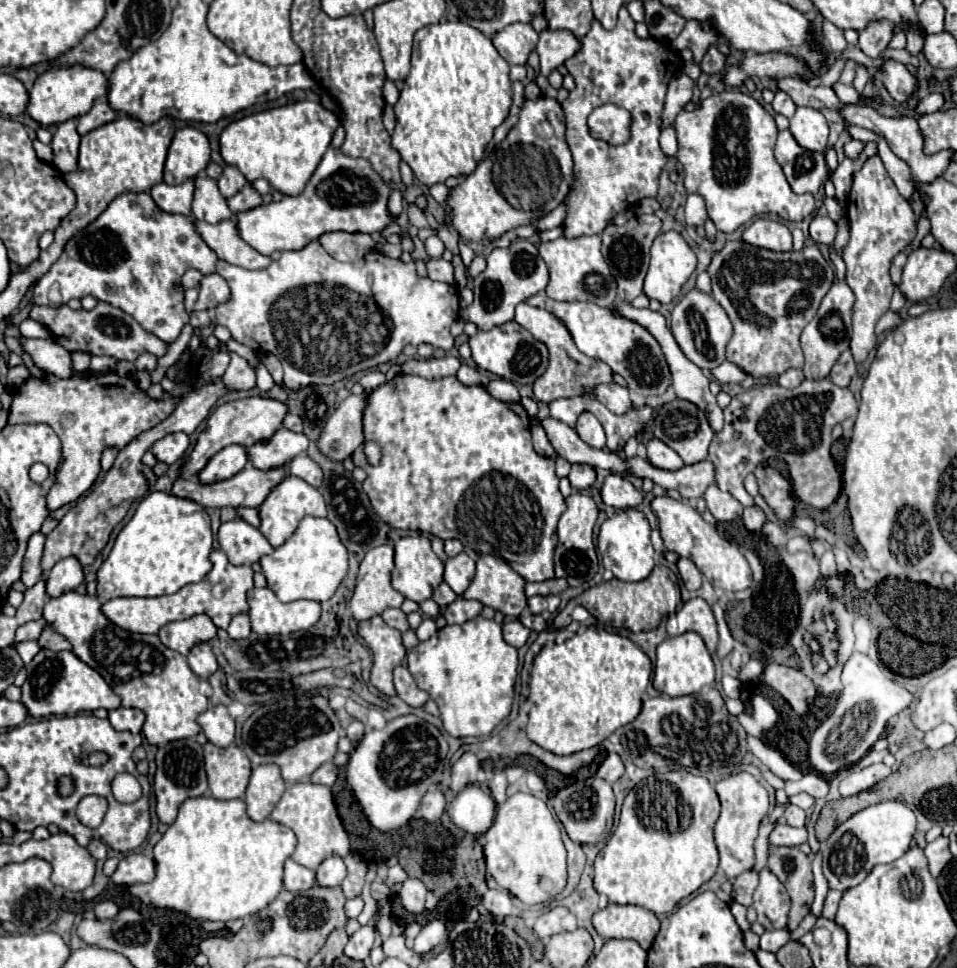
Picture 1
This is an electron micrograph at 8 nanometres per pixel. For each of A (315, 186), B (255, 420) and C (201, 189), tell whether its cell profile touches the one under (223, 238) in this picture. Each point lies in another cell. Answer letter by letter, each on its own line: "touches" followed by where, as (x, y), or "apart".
A: touches (246, 242)
B: apart
C: touches (211, 222)

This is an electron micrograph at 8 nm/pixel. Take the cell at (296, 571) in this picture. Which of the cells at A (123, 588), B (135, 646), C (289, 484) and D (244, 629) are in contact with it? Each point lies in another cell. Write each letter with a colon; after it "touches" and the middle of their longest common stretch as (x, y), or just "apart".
A: apart
B: apart
C: touches (297, 526)
D: apart

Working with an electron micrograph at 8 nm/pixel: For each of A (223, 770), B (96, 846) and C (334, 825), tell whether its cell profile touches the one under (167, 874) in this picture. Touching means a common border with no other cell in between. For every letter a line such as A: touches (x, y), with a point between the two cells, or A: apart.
A: touches (224, 799)
B: apart
C: touches (290, 830)

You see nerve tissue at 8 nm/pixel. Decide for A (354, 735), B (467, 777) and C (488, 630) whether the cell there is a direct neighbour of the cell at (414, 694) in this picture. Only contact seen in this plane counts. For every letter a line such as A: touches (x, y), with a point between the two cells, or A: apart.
A: apart
B: apart
C: touches (415, 682)

